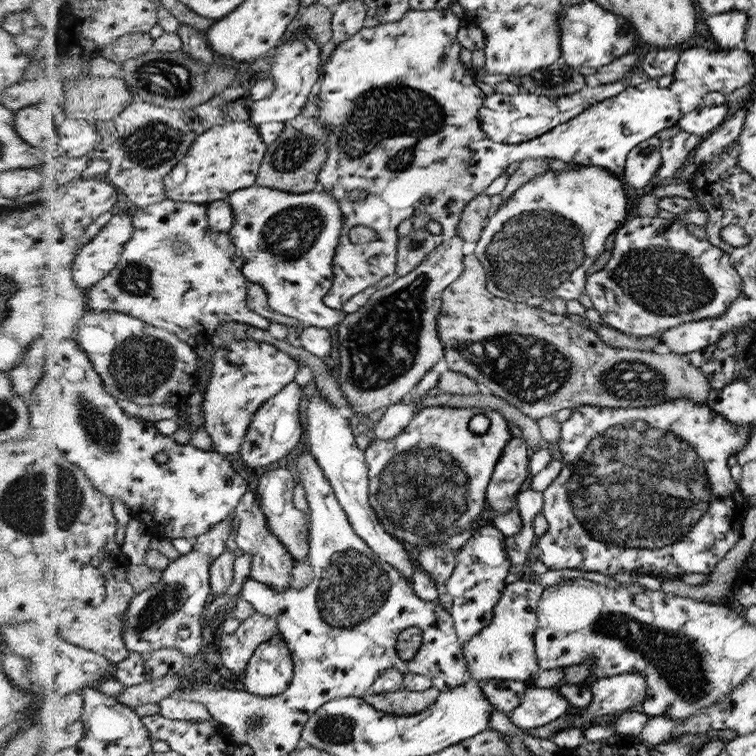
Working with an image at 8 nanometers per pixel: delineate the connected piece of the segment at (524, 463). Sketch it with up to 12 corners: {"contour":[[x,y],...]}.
{"contour":[[513,436],[488,492],[490,508],[506,514],[528,478],[529,451]]}

